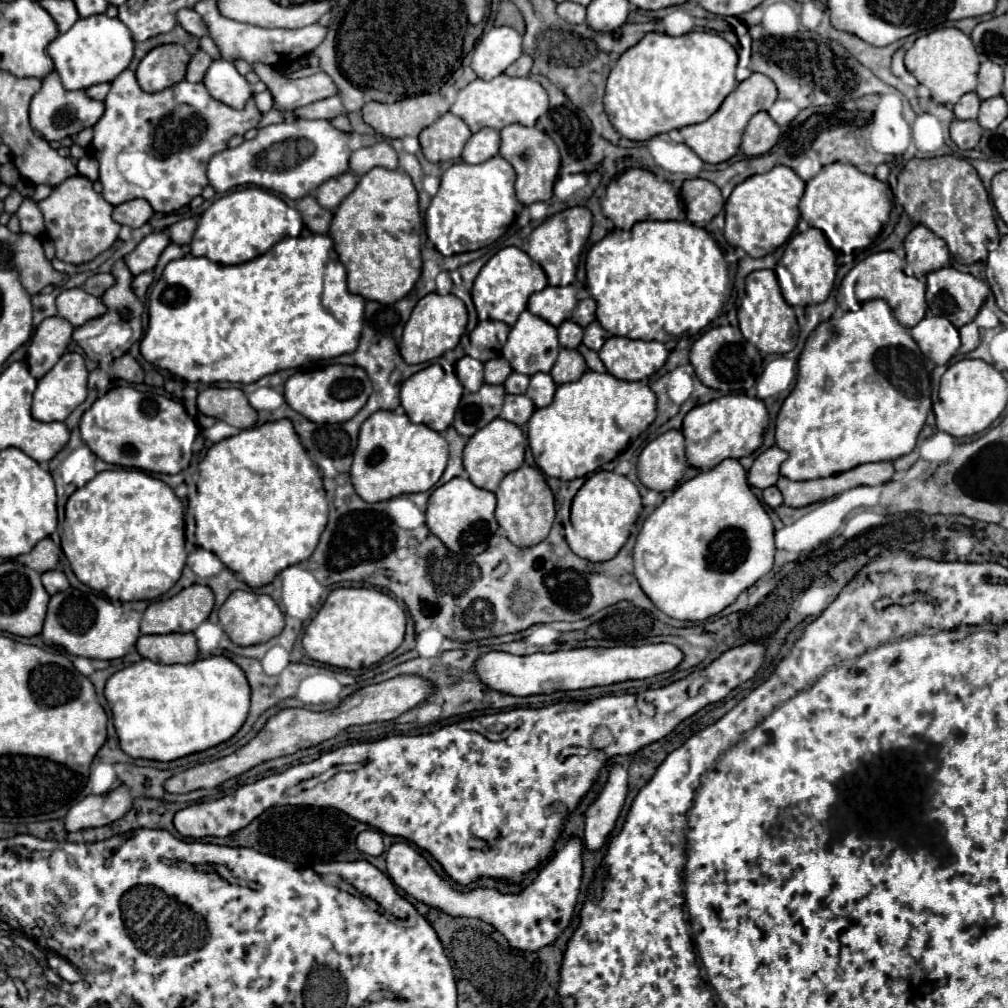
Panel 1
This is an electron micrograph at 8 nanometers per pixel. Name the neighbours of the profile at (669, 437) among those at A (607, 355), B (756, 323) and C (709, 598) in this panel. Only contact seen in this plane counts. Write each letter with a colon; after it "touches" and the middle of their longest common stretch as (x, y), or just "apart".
A: apart
B: apart
C: touches (673, 489)

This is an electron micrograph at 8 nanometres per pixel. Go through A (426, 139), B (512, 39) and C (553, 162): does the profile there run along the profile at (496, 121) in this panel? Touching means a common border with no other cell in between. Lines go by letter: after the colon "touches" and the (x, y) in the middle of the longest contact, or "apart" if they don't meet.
A: touches (462, 120)
B: touches (491, 79)
C: touches (517, 123)

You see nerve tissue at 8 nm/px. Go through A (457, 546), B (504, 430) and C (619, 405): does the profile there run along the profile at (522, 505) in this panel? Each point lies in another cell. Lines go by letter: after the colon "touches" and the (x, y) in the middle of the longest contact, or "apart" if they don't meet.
A: touches (494, 511)
B: touches (505, 476)
C: touches (541, 471)

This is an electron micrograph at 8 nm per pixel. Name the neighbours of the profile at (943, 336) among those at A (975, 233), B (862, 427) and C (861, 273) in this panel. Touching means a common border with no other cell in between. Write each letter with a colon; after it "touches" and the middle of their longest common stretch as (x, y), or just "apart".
A: apart
B: touches (918, 345)
C: touches (918, 322)

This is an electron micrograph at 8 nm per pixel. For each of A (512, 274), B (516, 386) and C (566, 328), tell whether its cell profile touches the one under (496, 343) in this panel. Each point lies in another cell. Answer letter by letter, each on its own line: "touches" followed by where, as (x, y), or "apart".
A: touches (496, 320)
B: apart
C: apart

